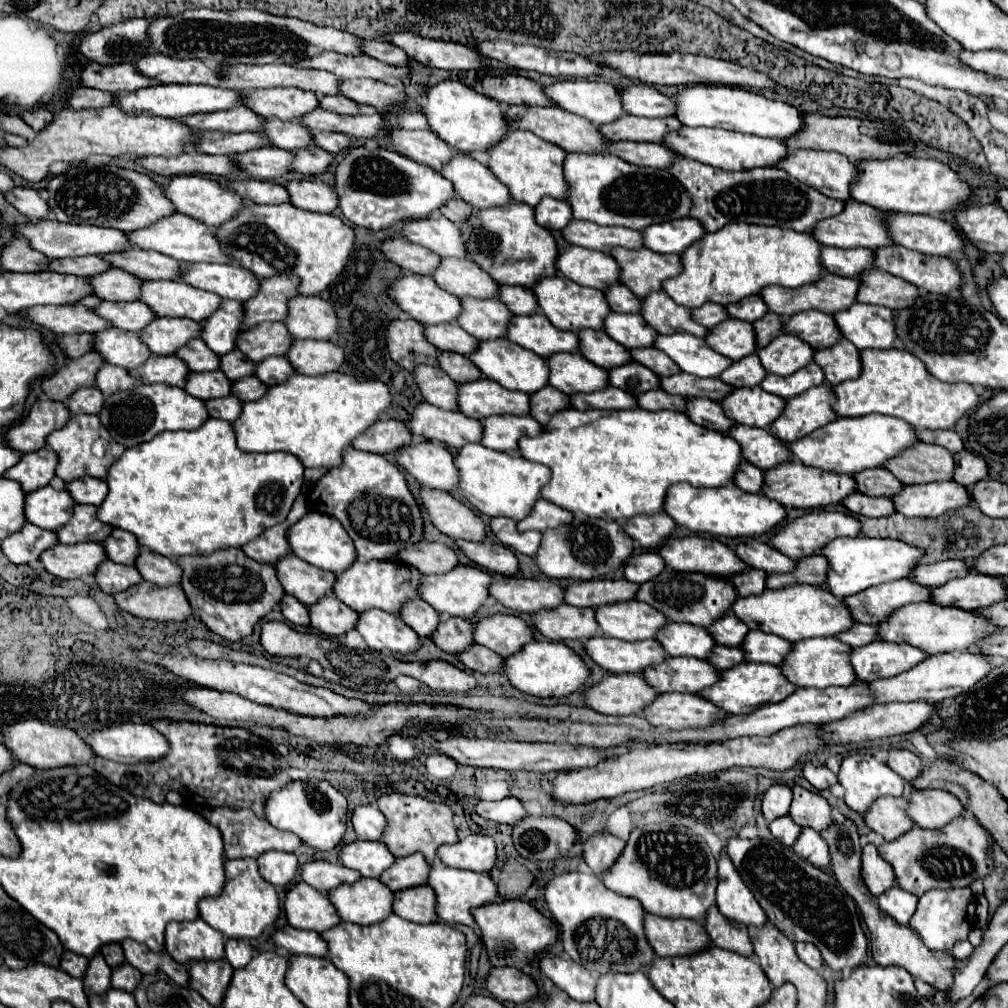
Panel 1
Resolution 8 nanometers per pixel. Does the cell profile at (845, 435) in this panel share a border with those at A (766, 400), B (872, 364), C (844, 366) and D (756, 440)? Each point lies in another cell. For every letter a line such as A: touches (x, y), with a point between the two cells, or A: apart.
A: apart
B: touches (880, 413)
C: apart
D: touches (790, 452)

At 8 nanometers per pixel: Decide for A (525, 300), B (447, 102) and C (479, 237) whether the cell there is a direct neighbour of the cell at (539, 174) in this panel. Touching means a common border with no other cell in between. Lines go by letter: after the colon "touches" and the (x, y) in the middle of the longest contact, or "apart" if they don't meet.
A: apart
B: touches (499, 140)
C: touches (524, 202)

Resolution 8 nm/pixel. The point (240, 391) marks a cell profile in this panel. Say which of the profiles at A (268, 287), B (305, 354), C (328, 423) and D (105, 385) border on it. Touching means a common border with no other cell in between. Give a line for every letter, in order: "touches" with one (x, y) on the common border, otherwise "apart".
A: apart
B: apart
C: touches (258, 398)
D: apart

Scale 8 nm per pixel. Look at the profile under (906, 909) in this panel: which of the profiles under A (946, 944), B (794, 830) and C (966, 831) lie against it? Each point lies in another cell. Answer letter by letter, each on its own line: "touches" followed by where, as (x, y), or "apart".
A: touches (915, 910)
B: apart
C: touches (906, 890)

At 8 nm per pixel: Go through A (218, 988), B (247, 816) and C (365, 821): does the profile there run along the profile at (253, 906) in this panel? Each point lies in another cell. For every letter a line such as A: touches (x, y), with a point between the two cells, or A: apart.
A: apart
B: touches (240, 857)
C: apart

